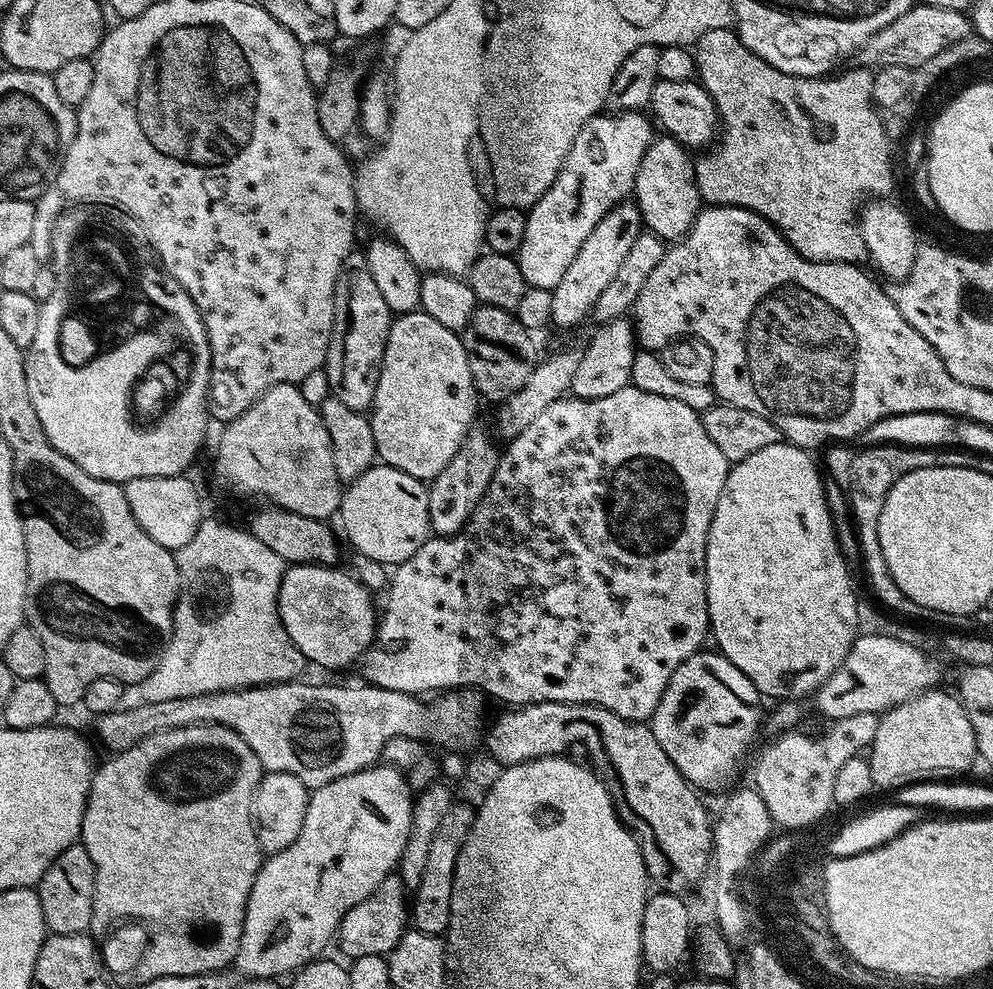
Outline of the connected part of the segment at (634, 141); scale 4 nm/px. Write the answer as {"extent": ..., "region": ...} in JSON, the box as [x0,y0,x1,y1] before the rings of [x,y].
{"extent":[518,112,654,288],"region":[[[644,112],[597,114],[580,127],[558,178],[526,212],[526,234],[518,259],[527,287],[556,288],[578,250],[582,250],[590,230],[606,218],[613,206],[633,195],[638,166],[642,166],[642,158],[654,139],[652,128],[653,121]]]}

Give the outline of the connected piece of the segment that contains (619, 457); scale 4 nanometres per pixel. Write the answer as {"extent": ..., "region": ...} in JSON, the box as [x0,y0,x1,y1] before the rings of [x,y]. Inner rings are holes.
{"extent":[362,386,730,722],"region":[[[629,386],[629,387],[627,387],[627,388],[623,388],[623,389],[622,389],[622,390],[618,390],[618,391],[617,391],[617,392],[615,392],[615,393],[614,393],[614,394],[610,394],[610,395],[609,395],[609,396],[607,396],[607,397],[606,397],[606,398],[598,398],[598,399],[597,399],[597,400],[577,400],[577,399],[575,399],[575,398],[565,398],[565,399],[563,399],[563,400],[559,400],[559,401],[558,401],[558,402],[554,402],[554,406],[546,406],[546,410],[545,410],[545,412],[543,412],[543,413],[542,413],[542,414],[541,414],[541,416],[539,416],[539,418],[534,418],[534,422],[530,422],[530,426],[526,426],[526,430],[522,430],[522,434],[518,434],[518,435],[517,435],[517,436],[515,436],[515,438],[514,438],[514,439],[512,439],[512,440],[509,440],[509,441],[507,441],[507,444],[506,444],[506,447],[505,447],[505,448],[508,448],[508,449],[506,449],[506,450],[505,450],[505,449],[503,449],[503,452],[502,452],[502,455],[501,455],[501,457],[500,457],[500,461],[498,461],[498,462],[497,462],[497,464],[496,464],[496,473],[495,473],[495,474],[494,474],[494,478],[493,478],[493,479],[492,479],[492,481],[491,481],[491,482],[489,482],[489,483],[488,483],[488,493],[486,493],[486,495],[485,495],[485,496],[484,496],[484,498],[483,498],[483,500],[481,500],[481,502],[480,502],[480,505],[479,505],[479,506],[477,506],[477,508],[476,508],[476,509],[474,509],[474,511],[473,511],[473,512],[472,512],[472,516],[471,516],[471,517],[470,517],[470,518],[469,518],[469,519],[468,519],[468,521],[466,521],[466,522],[465,522],[465,524],[464,524],[464,527],[463,527],[463,528],[461,528],[461,529],[460,529],[460,531],[458,531],[458,532],[455,532],[455,534],[454,534],[454,535],[453,535],[453,536],[437,536],[437,535],[433,535],[433,536],[432,536],[432,537],[431,537],[431,538],[428,538],[428,539],[426,539],[426,540],[425,540],[425,541],[424,541],[424,543],[423,543],[423,544],[421,544],[421,545],[420,545],[420,547],[419,547],[419,548],[418,548],[418,549],[417,549],[417,551],[416,551],[416,552],[414,552],[414,553],[412,553],[412,554],[410,554],[410,556],[409,556],[409,557],[408,557],[408,558],[406,558],[406,559],[405,559],[405,560],[404,560],[404,561],[402,561],[402,562],[400,562],[400,563],[399,563],[399,564],[397,564],[397,565],[395,565],[395,568],[394,568],[394,571],[393,571],[393,572],[396,572],[396,573],[394,573],[394,574],[393,574],[393,576],[392,576],[392,581],[390,581],[390,582],[389,582],[389,584],[388,584],[388,601],[386,601],[386,602],[385,602],[385,604],[384,604],[384,612],[383,612],[383,608],[382,608],[382,615],[381,615],[381,616],[380,616],[380,617],[379,617],[379,620],[378,620],[378,642],[376,642],[376,643],[373,643],[373,645],[372,645],[372,647],[371,647],[371,648],[369,648],[369,649],[368,649],[368,651],[367,651],[367,652],[365,652],[365,653],[364,653],[364,655],[363,655],[363,657],[362,657],[362,665],[363,665],[363,664],[364,664],[364,676],[363,676],[363,679],[364,679],[364,680],[365,680],[365,681],[367,681],[367,683],[369,683],[369,684],[375,684],[375,685],[376,685],[376,687],[378,687],[378,688],[385,688],[385,689],[386,689],[386,690],[394,690],[394,691],[395,691],[395,692],[405,692],[405,693],[406,693],[406,694],[410,694],[410,695],[411,695],[411,696],[420,696],[420,695],[421,695],[421,694],[432,694],[432,693],[435,693],[435,692],[436,692],[436,691],[437,691],[437,690],[479,690],[479,691],[480,691],[480,692],[481,692],[481,693],[483,693],[483,695],[484,695],[484,696],[485,696],[485,697],[488,697],[488,698],[491,698],[491,696],[493,696],[493,698],[494,698],[494,699],[496,699],[496,700],[501,700],[501,702],[502,702],[502,703],[504,703],[504,704],[502,704],[502,705],[504,705],[504,706],[519,706],[519,705],[522,705],[522,704],[537,704],[537,703],[538,703],[538,702],[558,702],[558,703],[559,703],[559,704],[596,704],[596,705],[597,705],[597,706],[598,706],[598,707],[599,707],[599,708],[605,708],[605,709],[606,709],[606,710],[610,710],[610,711],[611,711],[611,712],[613,712],[613,713],[614,713],[614,714],[618,714],[618,715],[619,715],[619,716],[621,716],[621,717],[622,717],[622,718],[626,718],[626,719],[627,719],[627,720],[638,720],[638,721],[641,721],[641,722],[648,722],[648,721],[651,721],[651,718],[652,718],[652,715],[653,715],[653,714],[654,714],[654,710],[655,710],[655,709],[656,709],[656,707],[657,707],[657,706],[658,706],[658,702],[659,702],[659,701],[660,701],[660,699],[661,699],[661,698],[662,698],[662,694],[663,694],[663,693],[664,693],[664,691],[665,691],[665,690],[666,690],[666,686],[667,686],[667,685],[668,685],[668,683],[669,683],[669,682],[670,682],[670,678],[671,678],[671,677],[672,677],[672,675],[673,675],[673,674],[674,674],[674,670],[678,670],[678,666],[682,666],[682,662],[686,662],[686,658],[690,658],[690,657],[691,657],[691,656],[693,656],[693,654],[695,654],[695,652],[698,652],[698,651],[701,651],[701,649],[703,649],[703,648],[704,648],[704,647],[705,647],[705,644],[704,644],[704,639],[705,639],[705,640],[706,640],[706,641],[707,641],[707,640],[708,640],[708,639],[709,639],[709,636],[710,636],[710,625],[709,625],[709,623],[708,623],[708,579],[707,579],[707,578],[706,578],[706,554],[707,554],[707,553],[708,553],[708,528],[709,528],[709,527],[710,527],[710,525],[712,525],[712,519],[713,519],[713,518],[714,518],[714,514],[715,514],[715,513],[716,513],[716,508],[717,508],[717,507],[718,507],[718,506],[719,506],[719,504],[720,504],[720,495],[721,495],[721,494],[722,494],[722,493],[723,493],[723,492],[724,492],[724,483],[726,483],[726,481],[728,481],[728,473],[729,473],[729,471],[730,471],[730,465],[729,465],[729,462],[728,462],[728,459],[727,459],[727,458],[726,458],[726,454],[722,454],[722,450],[718,450],[718,446],[714,446],[714,442],[710,442],[710,434],[706,434],[706,426],[705,426],[705,425],[704,425],[704,421],[703,421],[703,419],[702,419],[702,416],[701,416],[701,413],[699,413],[699,412],[695,412],[695,411],[694,411],[694,410],[690,410],[690,406],[686,406],[686,402],[678,402],[678,398],[662,398],[662,394],[646,394],[646,390],[638,390],[638,389],[637,389],[637,388],[633,388],[633,387],[631,387],[631,386]]]}

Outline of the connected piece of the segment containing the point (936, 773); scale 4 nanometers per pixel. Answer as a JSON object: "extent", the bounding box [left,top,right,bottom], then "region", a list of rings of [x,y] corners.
{"extent":[868,690,977,790],"region":[[[929,690],[913,696],[905,704],[891,708],[889,712],[880,716],[878,734],[874,734],[874,754],[868,765],[870,774],[874,774],[876,788],[890,788],[897,790],[908,784],[918,784],[924,781],[939,781],[941,778],[956,778],[959,772],[964,772],[972,763],[977,763],[976,732],[963,704],[955,695],[947,696],[941,690]]]}

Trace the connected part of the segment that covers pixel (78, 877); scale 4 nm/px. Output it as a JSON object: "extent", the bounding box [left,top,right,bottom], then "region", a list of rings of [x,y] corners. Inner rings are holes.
{"extent":[38,842,95,936],"region":[[[77,842],[62,850],[62,854],[50,862],[38,885],[45,929],[57,936],[87,933],[93,927],[95,885],[94,862],[90,862],[90,854],[86,854],[84,845]]]}

